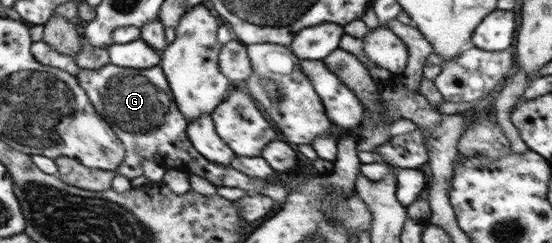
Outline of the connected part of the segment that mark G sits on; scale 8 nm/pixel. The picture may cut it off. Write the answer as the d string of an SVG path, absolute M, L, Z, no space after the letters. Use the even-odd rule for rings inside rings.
M108 63L96 70L80 68L76 77L93 108L104 117L116 137L123 143L125 162L117 168L119 179L132 180L142 176L141 162L154 161L164 169L177 169L183 173L206 178L214 186L232 186L246 192L269 197L281 206L288 200L289 188L279 182L266 182L250 178L235 168L204 158L187 136L187 120L178 110L166 76L159 65L146 70L124 68Z

